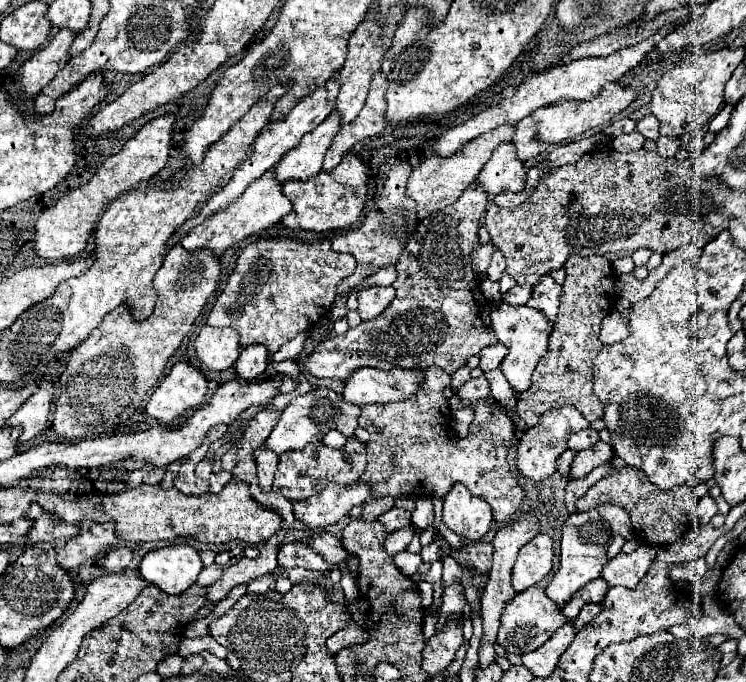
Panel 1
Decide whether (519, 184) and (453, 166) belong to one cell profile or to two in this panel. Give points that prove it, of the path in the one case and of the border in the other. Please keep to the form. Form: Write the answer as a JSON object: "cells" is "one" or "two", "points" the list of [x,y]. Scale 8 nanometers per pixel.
{"cells":"two","points":[[476,182],[483,166],[492,156],[493,150],[499,144],[512,141]]}

